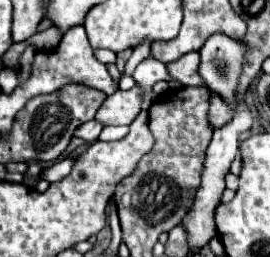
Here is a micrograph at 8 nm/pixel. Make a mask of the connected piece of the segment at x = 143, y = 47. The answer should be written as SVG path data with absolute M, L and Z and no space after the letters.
M144 41L139 46L137 46L136 48L134 48L132 50L131 56L125 65L124 75L130 76L134 72L135 67L141 61L143 61L144 59L149 57L149 55L151 54L150 53L150 46L151 46L151 44L149 41Z

